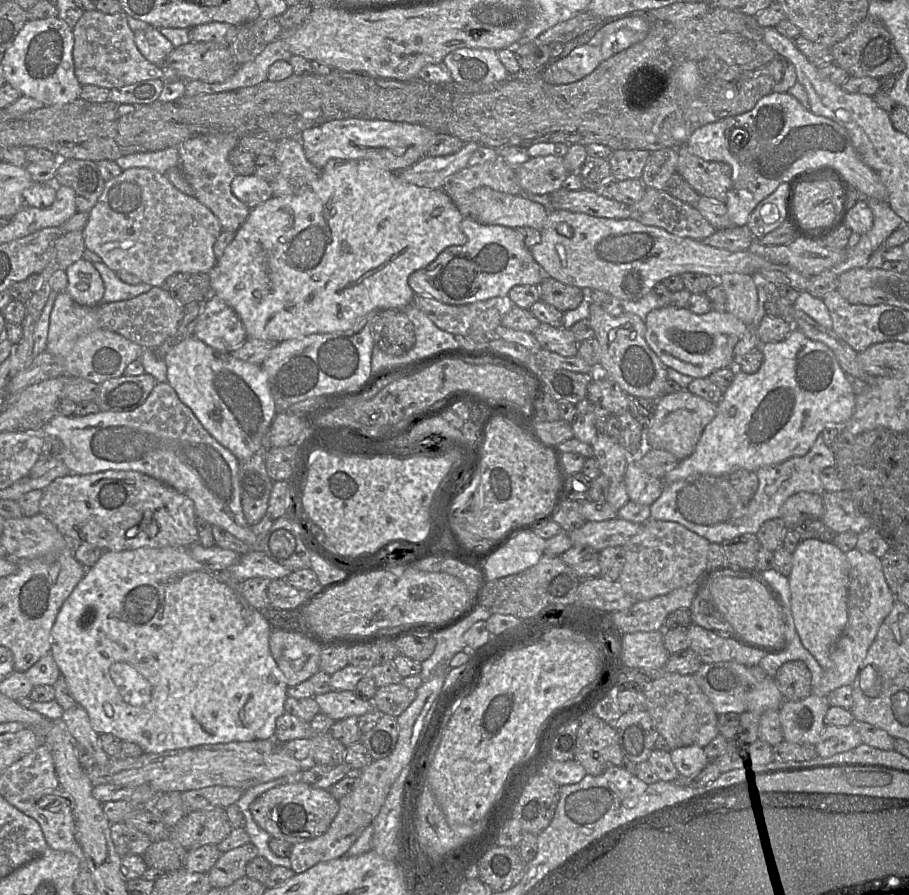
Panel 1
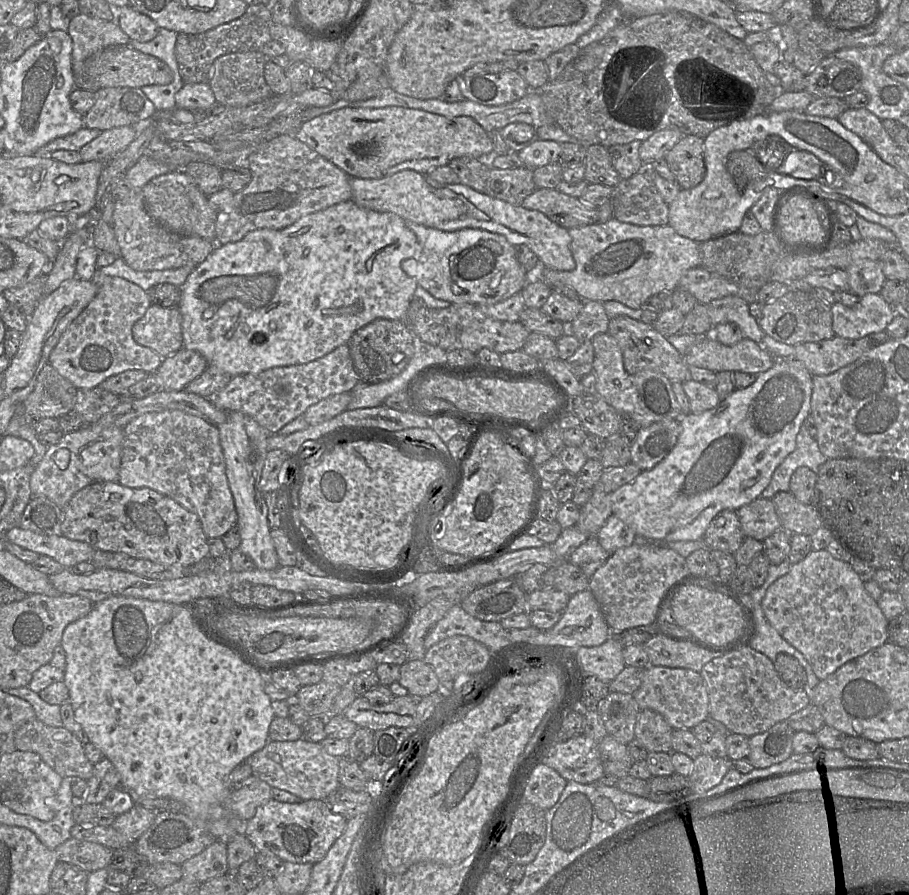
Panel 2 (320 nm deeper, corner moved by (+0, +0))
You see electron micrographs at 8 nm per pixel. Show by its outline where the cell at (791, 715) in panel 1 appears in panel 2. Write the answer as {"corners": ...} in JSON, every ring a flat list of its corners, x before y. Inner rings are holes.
{"corners":[[781,721,765,732,750,736,748,761,754,768,765,768,786,760,793,754,794,732,787,721]]}

